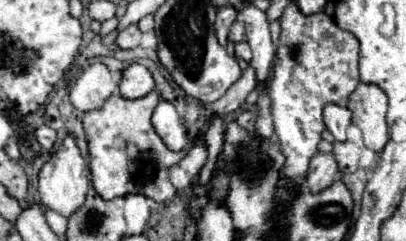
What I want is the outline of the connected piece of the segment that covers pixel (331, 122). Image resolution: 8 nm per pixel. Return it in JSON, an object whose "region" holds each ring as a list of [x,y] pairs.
{"region":[[[328,104],[324,108],[324,122],[326,122],[326,128],[332,132],[332,136],[338,142],[344,142],[346,140],[346,128],[350,124],[350,110],[336,106],[336,104]]]}

